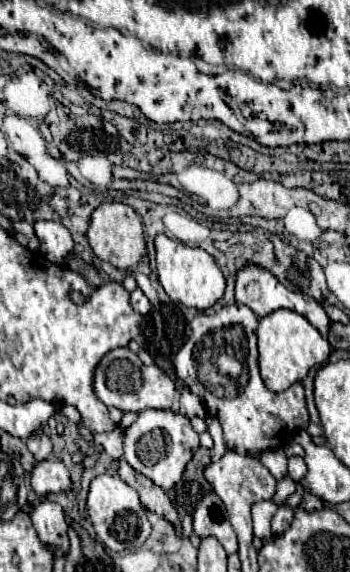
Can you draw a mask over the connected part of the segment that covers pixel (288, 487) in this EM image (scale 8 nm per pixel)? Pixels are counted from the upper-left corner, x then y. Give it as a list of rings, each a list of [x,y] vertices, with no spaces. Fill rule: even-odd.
[[[284,475],[280,481],[278,481],[278,489],[276,489],[276,495],[274,495],[274,501],[276,503],[284,503],[284,499],[290,495],[290,493],[294,493],[296,491],[296,483],[288,477],[288,475]]]

